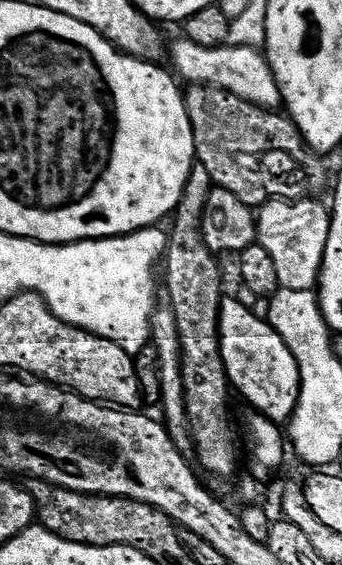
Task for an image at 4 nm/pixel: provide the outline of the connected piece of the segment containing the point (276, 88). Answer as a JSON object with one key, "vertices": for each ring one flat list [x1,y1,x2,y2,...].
{"vertices":[[180,38,175,44,169,45,168,56,169,59,174,59,175,69,173,68,173,71,191,85,206,84,208,87,218,87,228,94,236,94,236,98,244,98,258,108,267,110,277,109,282,104,280,86,272,74,265,55,257,48,241,46,209,48,208,46,198,46,190,39]]}

